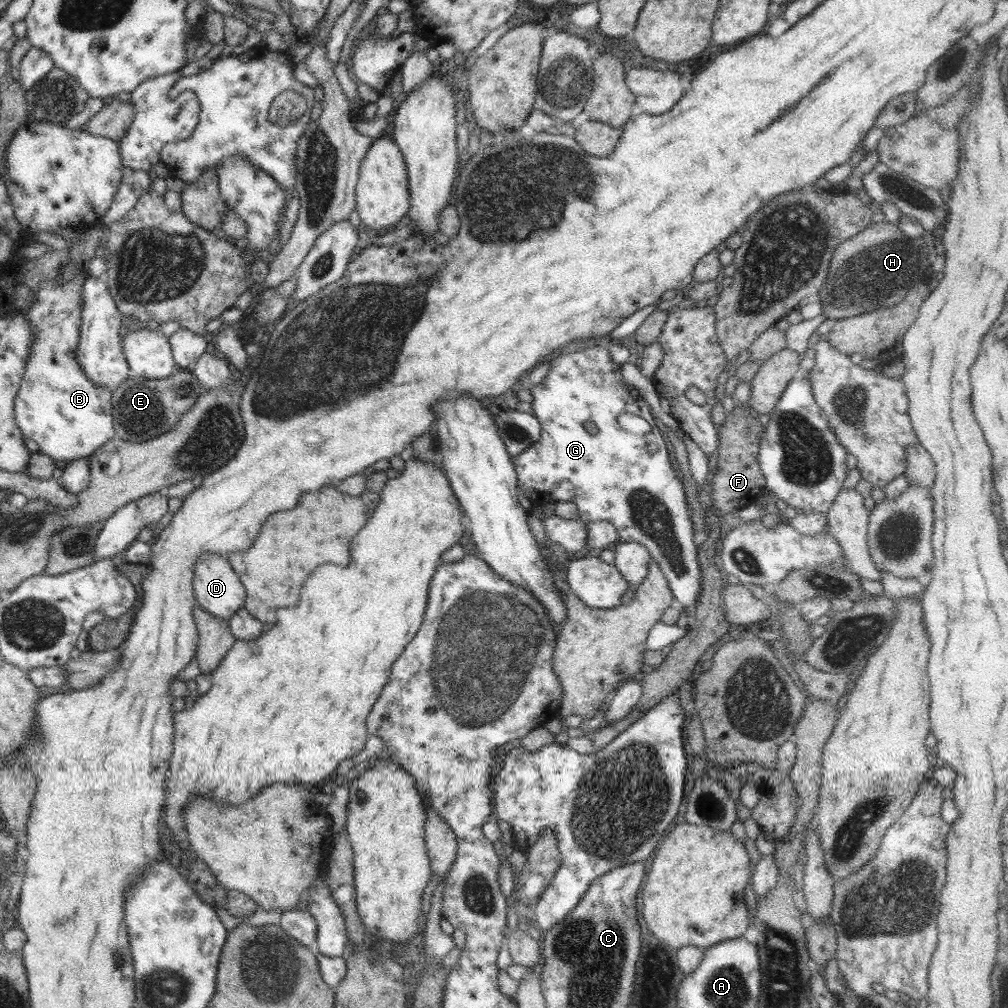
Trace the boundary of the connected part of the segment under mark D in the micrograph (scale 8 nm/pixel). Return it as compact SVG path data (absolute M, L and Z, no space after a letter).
M206 553L198 559L194 569L193 589L197 604L206 612L229 620L229 618L244 607L246 591L242 581L234 572L227 557L222 557L216 553Z

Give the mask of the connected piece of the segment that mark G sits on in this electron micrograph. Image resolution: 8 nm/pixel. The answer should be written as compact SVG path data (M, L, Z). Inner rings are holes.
M596 345L596 347L582 347L576 352L562 350L560 355L550 363L552 367L550 368L550 371L548 371L548 375L546 375L545 379L538 385L530 387L531 394L534 398L531 402L533 407L532 414L534 414L534 417L536 417L540 422L541 436L536 443L530 446L530 449L526 449L522 451L521 454L518 454L518 457L512 458L517 473L517 490L525 492L525 495L530 501L538 504L542 504L544 501L556 500L558 502L573 502L578 507L579 517L584 522L601 520L611 522L616 527L621 542L638 542L646 547L650 552L652 561L660 567L660 570L667 578L670 590L679 602L679 606L681 606L682 610L692 612L697 601L697 596L701 594L701 568L700 562L698 561L698 546L694 543L694 526L692 525L692 520L688 513L688 507L686 506L684 485L682 484L682 481L678 479L678 474L676 474L670 464L670 451L668 451L665 440L662 434L660 434L660 429L656 424L654 424L654 417L650 406L646 401L644 401L638 389L635 389L624 380L620 373L621 365L612 361L610 353L606 347L602 347L601 345ZM624 412L630 412L631 414L646 419L652 426L650 432L644 434L644 436L637 436L636 434L630 434L626 432L625 429L622 429L617 422L617 418ZM586 422L593 422L598 428L598 432L596 432L596 434L589 434L586 428L584 428ZM650 443L654 443L658 447L658 452L655 454L648 452L648 445Z

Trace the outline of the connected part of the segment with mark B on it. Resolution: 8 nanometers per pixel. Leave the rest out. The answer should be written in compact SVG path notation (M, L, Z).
M99 221L85 231L90 234L87 241L63 252L68 256L70 262L77 266L77 275L71 282L63 284L45 280L38 288L32 290L34 297L30 299L30 310L25 314L35 337L31 344L30 358L27 361L26 370L14 401L14 417L22 435L38 444L40 454L52 457L54 460L70 461L75 458L89 458L106 442L117 437L115 418L112 416L112 390L92 382L86 376L85 371L82 371L82 367L75 357L81 329L82 294L79 292L83 289L82 284L85 280L90 278L88 272L90 258L95 256L98 247L104 246L106 227Z

